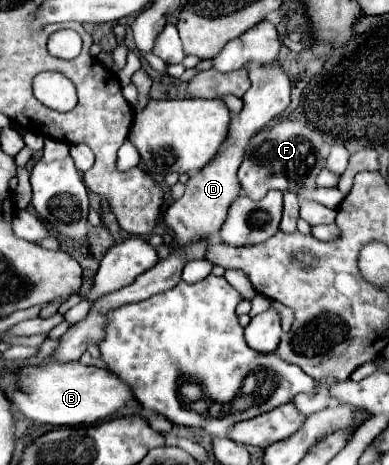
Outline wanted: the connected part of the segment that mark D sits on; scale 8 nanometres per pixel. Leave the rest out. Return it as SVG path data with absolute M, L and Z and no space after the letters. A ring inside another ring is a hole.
M262 65L262 67L252 67L250 69L250 89L244 95L244 109L232 119L230 123L230 133L228 139L224 141L222 149L218 155L198 173L194 173L188 183L186 183L186 193L174 201L166 213L164 213L164 223L174 231L178 247L184 247L190 241L196 239L214 239L220 233L220 227L226 219L230 203L240 195L240 185L236 171L244 159L244 149L248 147L248 141L252 139L254 133L264 129L274 117L282 115L284 109L290 103L290 89L292 83L288 75L284 73L282 67L278 65Z

